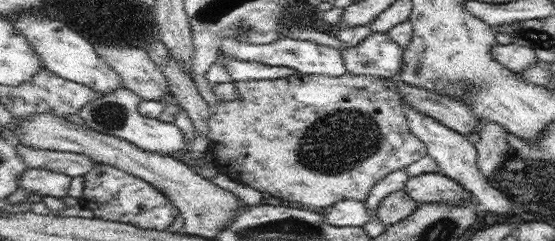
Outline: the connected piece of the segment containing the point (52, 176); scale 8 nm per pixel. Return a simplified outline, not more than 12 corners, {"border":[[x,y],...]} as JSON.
{"border":[[29,167],[19,181],[27,193],[67,197],[71,177]]}

